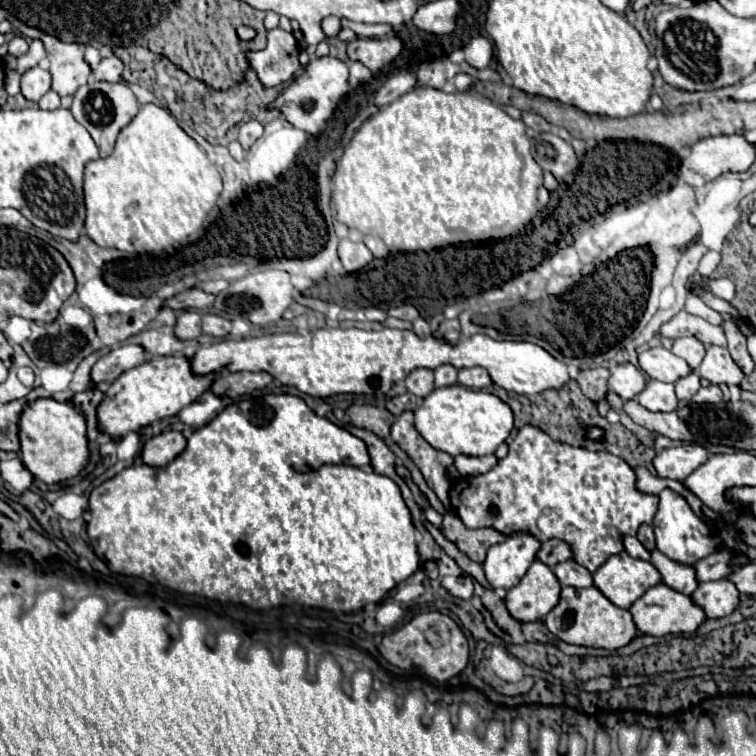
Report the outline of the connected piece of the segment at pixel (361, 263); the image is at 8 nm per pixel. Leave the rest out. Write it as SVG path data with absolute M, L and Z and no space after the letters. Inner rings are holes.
M348 239L340 241L338 255L340 255L340 261L348 273L354 273L354 271L366 267L374 259L374 255L370 253L370 249L364 243L354 243Z

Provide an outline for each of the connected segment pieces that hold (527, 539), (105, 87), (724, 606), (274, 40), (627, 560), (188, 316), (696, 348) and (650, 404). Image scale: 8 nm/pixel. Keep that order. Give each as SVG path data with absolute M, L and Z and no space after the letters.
M514 533L506 541L492 545L482 563L488 583L494 589L514 587L536 559L538 549L540 541L528 533Z
M90 81L90 83L82 85L76 91L74 103L70 107L74 119L82 127L86 127L86 131L90 133L90 137L98 145L100 157L108 157L112 153L120 129L124 125L128 125L128 121L132 121L132 117L136 117L138 109L140 109L140 103L128 85L124 85L124 83L98 83L98 81Z
M720 579L700 583L696 587L696 593L690 595L690 599L694 601L694 605L704 609L708 617L726 617L738 607L740 593L734 583L730 583L728 579Z
M280 27L268 31L266 49L248 53L248 63L258 73L264 87L274 87L292 79L302 67L298 63L298 43L294 35Z
M626 551L612 555L600 569L592 573L594 587L614 605L628 609L646 589L662 581L660 573L642 559L630 557Z
M182 311L178 315L174 333L178 339L196 339L202 335L202 315L196 311Z
M680 337L674 341L674 347L672 347L672 353L686 359L686 363L696 371L704 359L704 345L696 339L696 337Z
M654 379L646 383L646 389L636 397L636 401L648 411L676 411L678 407L674 385Z

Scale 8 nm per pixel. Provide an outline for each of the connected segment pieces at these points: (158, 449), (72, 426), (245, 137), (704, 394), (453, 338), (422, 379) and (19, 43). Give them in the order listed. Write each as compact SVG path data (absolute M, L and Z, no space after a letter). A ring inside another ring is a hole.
M166 431L146 441L140 457L150 467L164 467L170 461L174 461L184 447L186 447L186 439L182 433Z
M36 399L28 403L18 423L20 459L24 467L44 483L60 483L76 477L88 463L86 421L70 401L58 403L54 399Z
M248 121L248 123L244 123L242 127L240 127L240 137L238 137L238 141L240 141L240 145L244 147L244 151L248 151L254 143L256 143L256 139L258 137L262 137L262 127L256 123L256 121Z
M710 385L710 387L702 387L694 397L692 403L720 403L722 401L722 391L718 385Z
M444 319L438 325L438 329L434 331L434 337L440 337L440 339L454 345L460 339L460 323L458 323L458 319Z
M414 369L406 377L406 387L416 397L426 397L434 389L434 371L432 369Z
M16 35L10 43L8 43L8 53L14 57L20 57L28 51L28 41L22 35Z

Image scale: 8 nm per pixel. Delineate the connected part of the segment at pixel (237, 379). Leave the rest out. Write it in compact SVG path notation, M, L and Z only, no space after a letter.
M220 373L216 377L216 383L210 387L212 393L216 395L226 395L226 397L242 397L248 395L256 389L266 387L272 381L268 373Z

